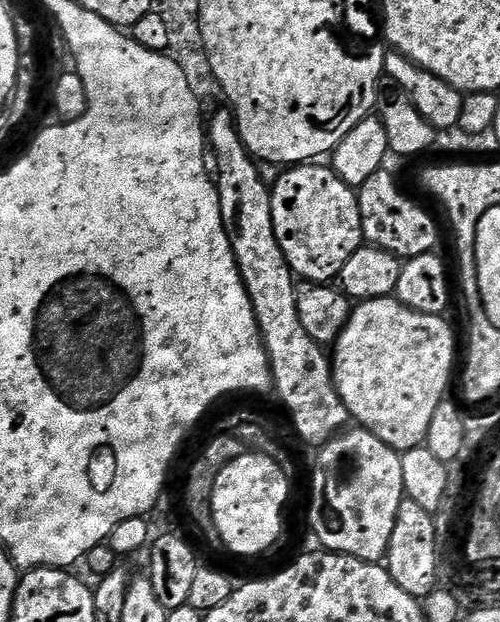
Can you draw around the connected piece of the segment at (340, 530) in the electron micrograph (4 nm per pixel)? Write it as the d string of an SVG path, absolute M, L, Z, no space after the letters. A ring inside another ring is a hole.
M348 428L318 447L315 475L311 478L311 530L319 537L319 546L335 554L357 556L366 562L382 563L387 557L389 536L397 524L397 508L405 497L401 480L400 451L389 448L373 432Z

